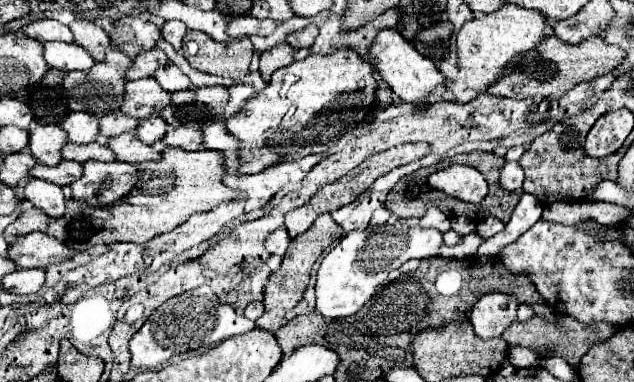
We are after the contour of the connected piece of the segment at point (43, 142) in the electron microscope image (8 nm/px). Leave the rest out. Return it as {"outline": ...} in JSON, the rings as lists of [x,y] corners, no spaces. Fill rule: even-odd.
{"outline":[[[56,124],[36,126],[30,130],[30,150],[34,158],[46,166],[56,166],[62,162],[64,144],[68,144],[68,134]]]}

